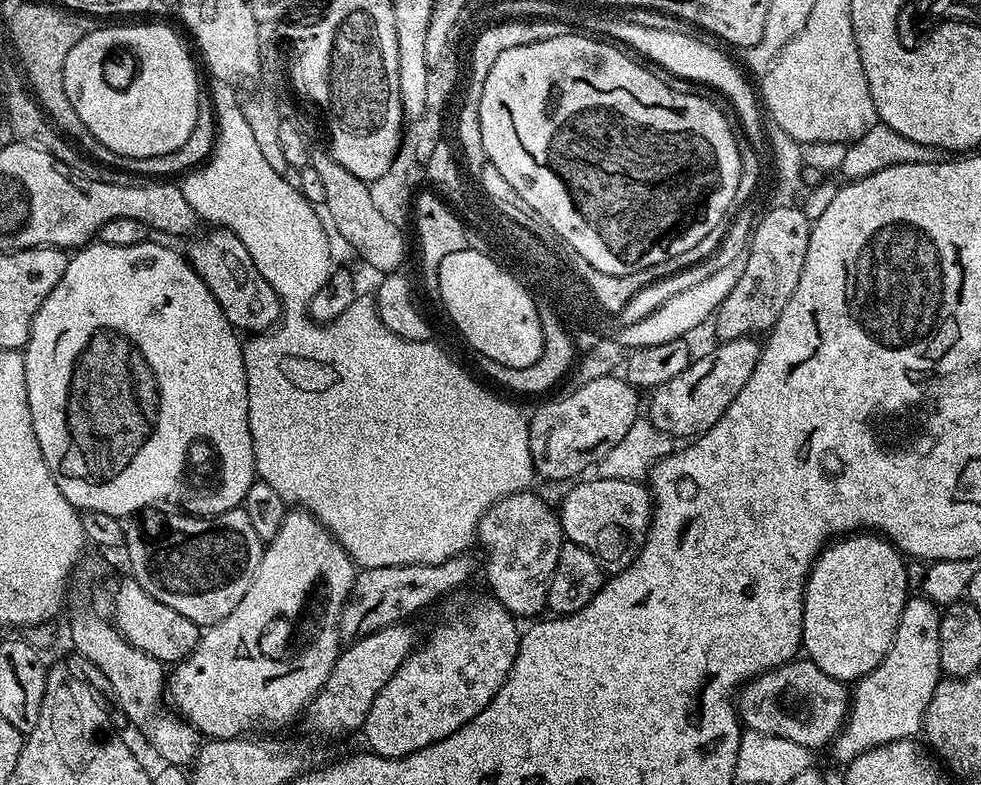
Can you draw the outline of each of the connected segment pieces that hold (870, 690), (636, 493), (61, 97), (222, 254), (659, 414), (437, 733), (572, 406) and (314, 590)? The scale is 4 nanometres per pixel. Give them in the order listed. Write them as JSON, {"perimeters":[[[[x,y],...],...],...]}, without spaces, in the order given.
{"perimeters":[[[[909,599],[904,605],[886,658],[870,674],[855,681],[847,721],[830,745],[830,753],[841,760],[841,765],[847,766],[855,756],[871,748],[895,740],[911,740],[921,731],[926,706],[930,706],[930,698],[934,698],[934,690],[942,679],[938,658],[941,609],[932,600],[921,599]]],[[[583,480],[576,482],[581,484],[573,483],[560,508],[558,504],[565,537],[598,557],[605,573],[626,570],[636,561],[648,536],[648,527],[652,525],[651,491],[639,480]]],[[[20,46],[20,51],[24,53],[24,59],[27,61],[26,66],[22,69],[27,86],[35,97],[36,103],[40,105],[52,124],[69,141],[79,145],[97,165],[107,166],[109,169],[121,168],[124,172],[133,172],[136,175],[133,177],[136,178],[176,178],[181,174],[191,172],[193,168],[199,168],[212,155],[212,148],[216,145],[216,110],[214,100],[211,100],[208,94],[201,95],[200,109],[194,130],[190,130],[190,138],[186,138],[186,142],[182,142],[182,146],[178,146],[178,150],[150,158],[130,158],[117,152],[111,152],[109,148],[102,146],[102,142],[98,142],[98,138],[94,138],[94,134],[90,134],[90,130],[86,130],[86,122],[82,122],[82,118],[78,118],[78,113],[74,111],[74,106],[70,102],[69,96],[66,95],[66,82],[64,81],[66,54],[56,52],[58,48],[62,50],[62,46],[40,46],[40,50],[42,48],[46,52],[24,52]]],[[[216,226],[210,231],[201,231],[191,241],[193,244],[186,251],[186,256],[193,270],[206,282],[210,294],[214,294],[218,306],[222,306],[222,314],[226,314],[232,327],[241,333],[259,334],[275,328],[282,315],[280,296],[270,286],[270,282],[258,274],[258,266],[254,266],[250,250],[246,250],[237,236],[226,228]]],[[[747,336],[717,343],[713,352],[705,356],[697,355],[686,366],[686,370],[682,370],[682,374],[677,374],[675,378],[670,378],[670,382],[654,389],[651,393],[652,401],[646,404],[647,419],[658,426],[658,430],[673,438],[695,438],[710,430],[710,426],[714,426],[714,422],[726,414],[726,406],[738,398],[750,374],[754,374],[761,350],[761,345],[756,343],[753,337]]],[[[457,590],[443,597],[439,605],[440,621],[433,626],[432,633],[412,649],[390,682],[382,686],[382,694],[374,698],[374,706],[370,706],[370,714],[366,714],[362,736],[368,739],[367,747],[377,756],[408,756],[454,734],[454,730],[466,726],[470,718],[479,714],[494,694],[498,694],[502,682],[506,682],[520,649],[521,625],[516,625],[519,624],[517,617],[506,611],[495,596],[468,591]]],[[[619,375],[597,378],[595,382],[586,382],[571,389],[569,396],[560,396],[557,400],[548,400],[528,420],[528,437],[530,438],[530,454],[532,465],[536,468],[536,475],[544,480],[568,480],[579,477],[588,467],[599,465],[600,459],[618,442],[622,442],[626,430],[634,426],[634,422],[641,415],[641,393],[633,388],[627,380]]],[[[303,510],[285,511],[282,530],[272,540],[267,541],[262,558],[258,562],[258,570],[254,582],[250,582],[250,590],[242,594],[242,602],[230,610],[222,622],[207,625],[200,633],[200,641],[194,651],[185,660],[180,661],[171,669],[166,680],[166,692],[176,705],[175,711],[183,716],[188,723],[200,731],[201,737],[214,740],[235,740],[243,737],[251,728],[256,728],[260,723],[264,724],[288,724],[296,715],[303,713],[312,699],[319,694],[326,678],[330,678],[330,670],[334,670],[334,664],[342,651],[342,637],[340,634],[340,615],[344,609],[344,603],[352,592],[356,581],[357,565],[352,563],[352,555],[335,540],[332,533],[316,519],[310,512]]]]}

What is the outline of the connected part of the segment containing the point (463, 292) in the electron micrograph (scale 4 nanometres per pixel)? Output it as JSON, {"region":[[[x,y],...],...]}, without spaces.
{"region":[[[454,250],[454,254],[446,254],[446,258],[442,258],[442,262],[438,266],[434,277],[434,283],[440,287],[440,300],[444,303],[444,308],[448,311],[448,316],[452,319],[452,324],[458,331],[464,335],[464,340],[476,352],[481,352],[488,360],[496,360],[495,362],[501,368],[525,368],[534,362],[538,362],[538,358],[542,354],[542,323],[536,324],[536,313],[532,312],[532,300],[528,300],[528,296],[524,296],[524,292],[520,292],[520,288],[516,288],[516,284],[512,284],[513,273],[499,259],[495,259],[486,253],[480,253],[478,250]]]}

